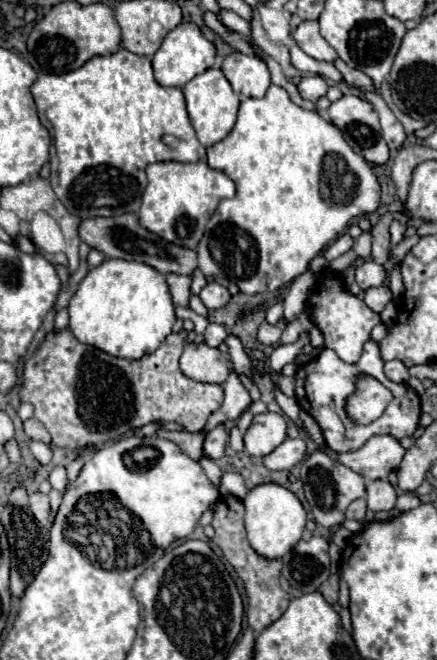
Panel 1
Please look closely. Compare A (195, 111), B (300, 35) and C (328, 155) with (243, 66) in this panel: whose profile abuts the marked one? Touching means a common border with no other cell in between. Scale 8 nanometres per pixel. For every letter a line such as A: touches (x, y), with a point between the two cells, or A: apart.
A: touches (229, 82)
B: apart
C: touches (258, 97)

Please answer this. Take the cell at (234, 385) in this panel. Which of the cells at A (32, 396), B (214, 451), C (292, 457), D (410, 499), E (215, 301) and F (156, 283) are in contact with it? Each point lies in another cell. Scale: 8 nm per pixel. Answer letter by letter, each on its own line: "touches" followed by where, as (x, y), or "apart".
A: touches (217, 409)
B: touches (214, 426)
C: apart
D: apart
E: apart
F: apart

